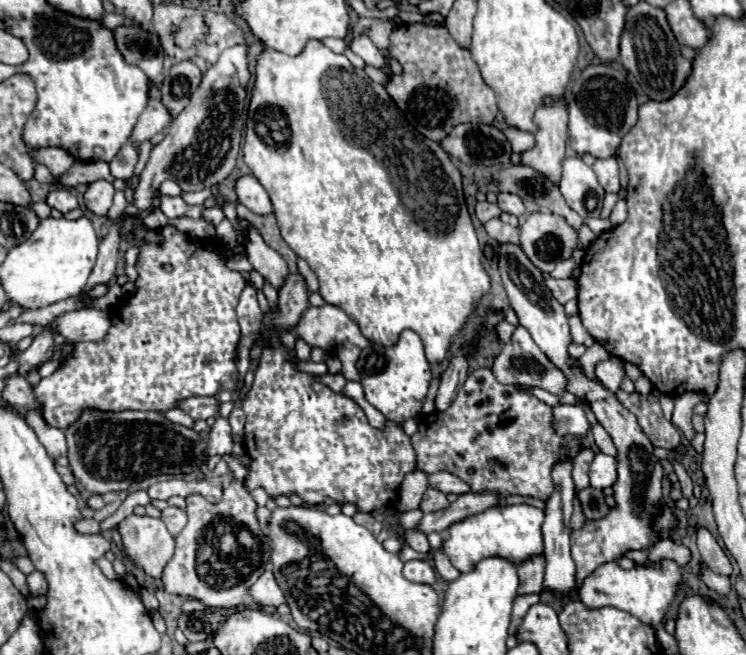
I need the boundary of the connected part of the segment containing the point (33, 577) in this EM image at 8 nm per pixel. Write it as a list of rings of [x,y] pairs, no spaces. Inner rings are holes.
[[[38,571],[30,573],[30,575],[26,577],[26,583],[28,583],[28,589],[30,589],[30,593],[32,593],[32,595],[44,595],[44,593],[46,593],[46,589],[48,589],[44,575],[42,575],[42,573],[38,573]]]

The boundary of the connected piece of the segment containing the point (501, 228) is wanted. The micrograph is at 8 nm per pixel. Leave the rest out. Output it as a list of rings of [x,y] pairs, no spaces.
[[[498,217],[492,219],[492,221],[488,221],[488,223],[484,225],[484,229],[486,229],[486,233],[488,233],[492,239],[496,239],[496,241],[500,241],[500,243],[518,243],[518,229],[514,229],[512,225],[502,223]]]

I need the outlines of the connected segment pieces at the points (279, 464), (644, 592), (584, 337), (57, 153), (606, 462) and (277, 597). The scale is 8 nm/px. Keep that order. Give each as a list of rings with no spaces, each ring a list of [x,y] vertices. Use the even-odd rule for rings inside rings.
[[[278,345],[278,347],[274,347],[274,349],[264,349],[264,353],[262,353],[262,357],[260,357],[260,365],[258,365],[258,369],[256,369],[256,373],[254,373],[254,385],[252,385],[250,393],[248,393],[248,397],[246,397],[244,405],[242,405],[242,409],[244,409],[244,413],[246,413],[244,445],[246,445],[248,457],[252,459],[250,475],[248,475],[248,479],[244,481],[246,489],[264,487],[270,497],[276,497],[276,495],[288,495],[288,497],[290,497],[292,493],[296,493],[296,495],[300,495],[308,505],[318,505],[324,497],[330,497],[330,499],[334,499],[336,503],[354,503],[354,505],[360,507],[360,511],[370,513],[370,511],[376,509],[376,507],[394,507],[394,505],[396,505],[396,499],[398,499],[398,489],[400,489],[400,483],[402,483],[404,475],[406,475],[408,471],[414,471],[414,469],[416,469],[416,453],[414,453],[412,443],[410,443],[410,439],[406,437],[406,433],[402,431],[400,425],[388,421],[388,423],[386,423],[386,429],[382,429],[382,431],[372,429],[370,423],[366,421],[364,411],[362,411],[352,399],[348,399],[348,397],[344,397],[344,395],[340,395],[340,393],[334,393],[330,387],[318,383],[312,375],[296,371],[296,361],[294,361],[294,363],[288,363],[288,349],[286,349],[284,345]]]
[[[662,559],[660,567],[634,567],[630,571],[624,571],[618,567],[618,563],[606,563],[596,573],[590,573],[578,591],[578,599],[588,605],[588,609],[600,609],[600,607],[616,607],[626,613],[632,613],[642,623],[658,627],[670,609],[670,603],[674,601],[678,587],[682,583],[682,569],[672,559]]]
[[[570,315],[570,317],[568,317],[568,321],[570,321],[570,335],[572,335],[572,343],[578,343],[578,345],[586,345],[586,347],[590,347],[590,345],[594,343],[594,339],[592,339],[592,335],[588,335],[588,333],[586,333],[586,329],[584,329],[584,325],[582,325],[580,317],[578,317],[578,315]]]
[[[46,147],[46,149],[36,149],[34,153],[38,163],[44,163],[52,175],[62,175],[64,171],[68,171],[74,163],[74,157],[60,147]]]
[[[598,453],[590,465],[590,487],[610,489],[616,481],[616,459],[604,453]]]
[[[270,569],[264,571],[254,585],[248,587],[248,595],[260,607],[264,607],[264,605],[278,607],[278,605],[284,603],[284,595],[282,595],[282,591],[280,591],[280,587],[278,587],[278,583],[276,583]]]

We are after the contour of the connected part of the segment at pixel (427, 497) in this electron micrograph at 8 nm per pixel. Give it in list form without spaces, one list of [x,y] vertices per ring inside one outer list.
[[[426,489],[426,493],[422,495],[422,501],[420,501],[420,511],[422,513],[432,513],[432,511],[446,509],[448,505],[450,503],[448,503],[444,493],[440,493],[438,489]]]

